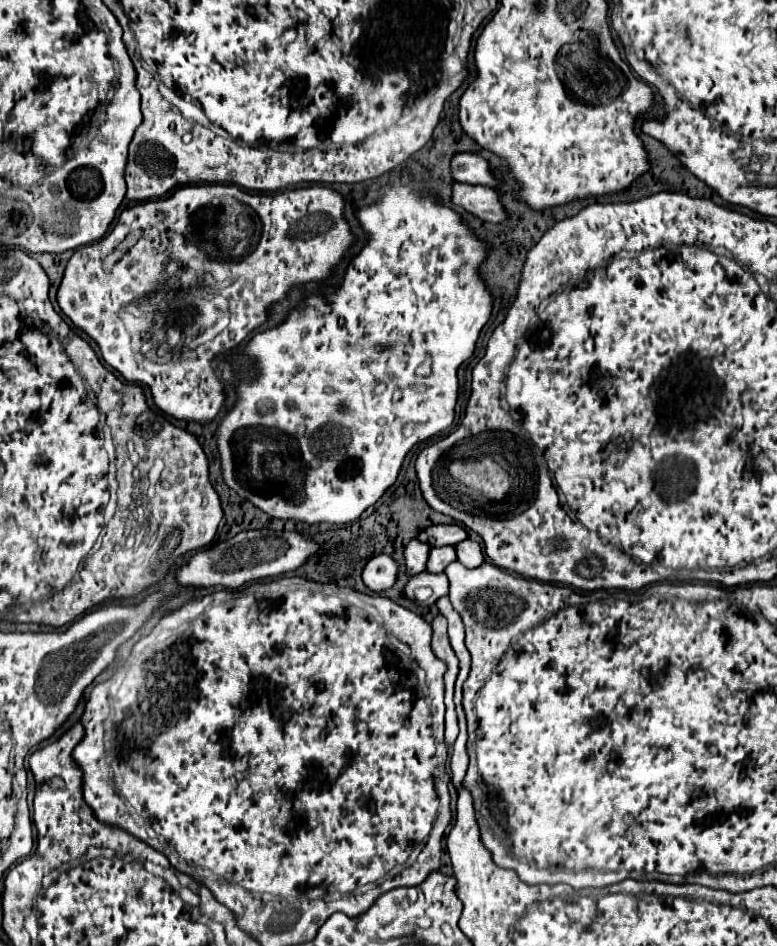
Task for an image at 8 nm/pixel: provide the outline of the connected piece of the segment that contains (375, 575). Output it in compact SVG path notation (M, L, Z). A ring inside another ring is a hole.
M388 554L374 556L362 572L362 580L372 592L384 592L392 588L396 578L398 578L398 566Z

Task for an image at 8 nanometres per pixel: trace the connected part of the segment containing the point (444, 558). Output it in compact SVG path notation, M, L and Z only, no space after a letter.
M442 546L442 548L432 548L430 558L428 558L428 572L444 572L444 568L456 560L456 550L452 546Z

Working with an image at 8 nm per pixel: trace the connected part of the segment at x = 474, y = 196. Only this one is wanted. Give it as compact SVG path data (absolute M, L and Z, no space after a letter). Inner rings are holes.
M456 182L452 188L452 202L456 206L462 206L466 212L494 224L504 222L510 216L500 202L500 192L488 186L470 186Z

